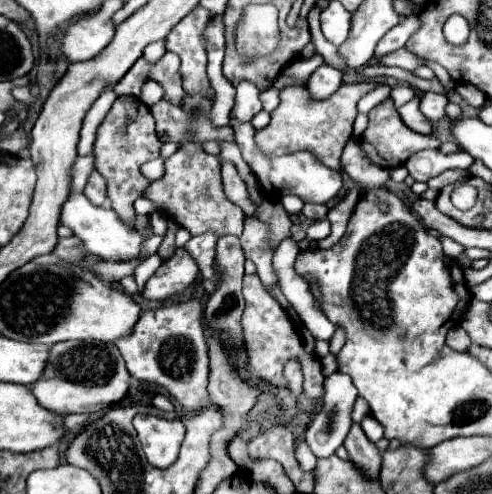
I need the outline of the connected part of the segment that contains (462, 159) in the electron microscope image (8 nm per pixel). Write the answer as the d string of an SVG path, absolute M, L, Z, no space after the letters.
M425 149L421 153L415 153L405 163L409 175L415 181L429 181L431 177L443 173L445 169L469 169L471 165L473 165L473 157L469 157L467 153L457 151L451 155L443 155L437 149Z

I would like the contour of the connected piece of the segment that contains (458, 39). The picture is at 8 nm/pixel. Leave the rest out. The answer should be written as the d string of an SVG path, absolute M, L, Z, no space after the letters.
M451 15L443 25L443 35L447 43L461 45L469 39L469 23L461 15Z

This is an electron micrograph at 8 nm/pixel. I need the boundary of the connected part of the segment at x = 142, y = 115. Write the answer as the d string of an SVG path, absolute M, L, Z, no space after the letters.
M117 97L111 111L103 119L97 139L95 139L95 169L107 181L107 197L111 199L113 211L121 221L135 227L135 209L133 203L145 195L151 181L141 173L141 165L159 157L161 141L155 131L155 121L151 111L139 99L133 97Z

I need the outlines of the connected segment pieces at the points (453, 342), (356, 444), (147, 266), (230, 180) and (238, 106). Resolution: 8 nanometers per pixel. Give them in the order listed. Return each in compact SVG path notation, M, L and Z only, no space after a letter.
M461 327L451 329L451 331L447 333L447 337L445 337L445 343L447 343L451 349L455 349L455 351L467 351L467 347L471 345L469 335L467 335Z
M359 423L351 425L351 431L345 439L345 449L349 451L349 459L365 469L371 477L377 477L379 467L381 467L381 455L379 449L365 437L363 429Z
M151 255L151 257L147 257L147 259L135 269L135 281L137 281L137 285L139 285L139 293L143 293L147 279L159 269L159 265L161 265L161 257L159 257L159 255Z
M221 159L221 177L223 177L225 195L229 197L229 201L239 205L247 215L253 215L255 213L255 205L249 201L245 183L239 177L239 173L237 173L237 169L235 169L235 165L231 161L223 161Z
M245 81L237 85L237 95L235 95L235 105L231 109L231 119L237 121L251 121L255 113L261 111L261 101L259 101L259 89Z

